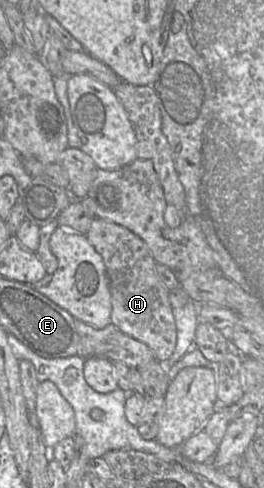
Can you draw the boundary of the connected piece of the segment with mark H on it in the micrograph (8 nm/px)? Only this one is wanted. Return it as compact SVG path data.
M95 219L85 234L89 243L102 256L110 278L111 324L124 334L143 342L154 353L154 358L166 360L173 354L177 342L177 329L169 294L170 290L161 280L157 266L149 247L129 229L106 220Z

